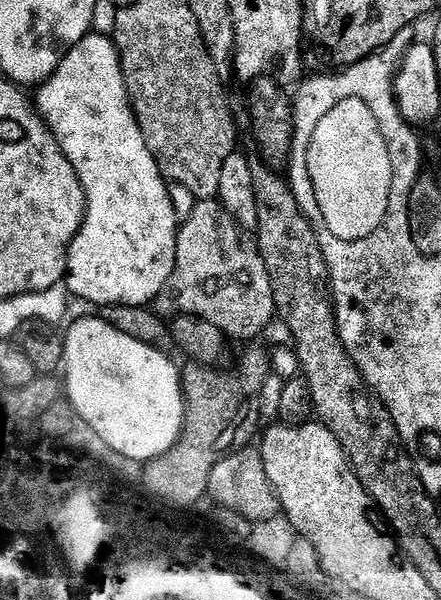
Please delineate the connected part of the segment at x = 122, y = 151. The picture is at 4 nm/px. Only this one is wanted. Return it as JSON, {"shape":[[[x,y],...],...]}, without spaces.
{"shape":[[[95,31],[69,49],[60,60],[54,75],[39,86],[34,104],[48,130],[58,139],[66,159],[74,167],[82,183],[88,210],[80,234],[68,252],[66,284],[73,298],[81,297],[92,305],[142,305],[151,306],[166,287],[174,271],[176,258],[176,230],[178,222],[165,181],[132,110],[132,100],[124,86],[120,66],[120,53],[111,36]]]}

